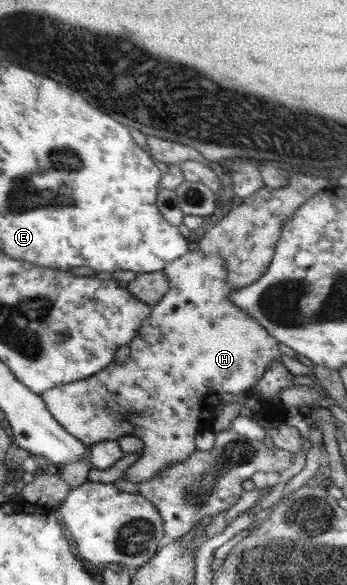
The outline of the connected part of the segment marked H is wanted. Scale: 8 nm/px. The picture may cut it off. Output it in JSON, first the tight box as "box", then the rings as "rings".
{"box":[39,250,281,482],"rings":[[[199,250],[189,251],[165,264],[161,271],[168,278],[167,292],[158,304],[150,307],[144,322],[139,325],[128,344],[130,353],[125,361],[118,365],[112,361],[87,378],[49,388],[39,394],[59,426],[81,444],[88,446],[102,440],[115,441],[127,435],[141,440],[140,457],[124,472],[126,482],[143,482],[170,464],[186,459],[195,449],[195,434],[210,430],[213,411],[221,401],[240,392],[247,394],[263,376],[267,365],[271,361],[279,361],[281,355],[277,349],[278,342],[228,299],[235,288],[226,283],[221,257],[203,254]]]}

